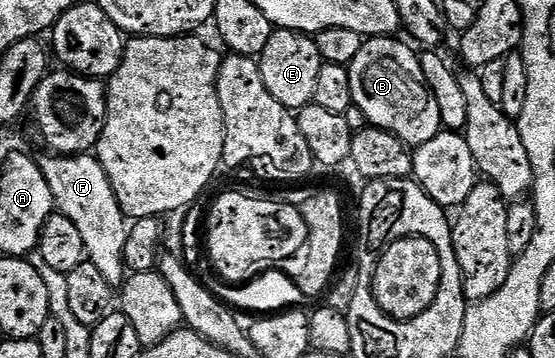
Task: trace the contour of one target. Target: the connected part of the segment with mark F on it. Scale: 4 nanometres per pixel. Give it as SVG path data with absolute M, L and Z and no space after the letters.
M46 154L46 157L41 157L40 163L54 195L57 211L67 216L76 226L76 230L80 230L80 238L84 238L86 260L95 264L110 285L121 285L128 275L124 258L128 217L118 205L116 194L108 182L108 174L104 174L100 162L90 154Z

